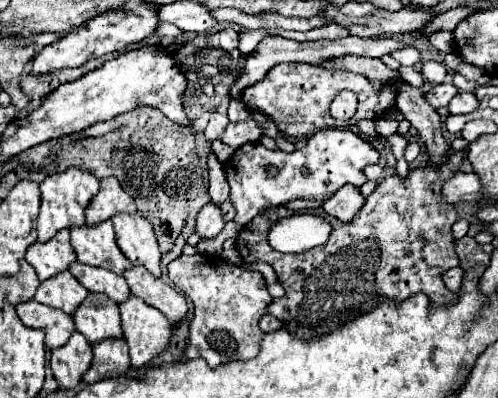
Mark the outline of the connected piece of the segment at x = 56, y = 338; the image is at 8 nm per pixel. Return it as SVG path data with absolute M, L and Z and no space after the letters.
M35 300L21 302L17 306L17 316L25 326L45 330L45 346L49 350L63 346L63 342L67 342L71 336L71 330L75 330L73 318L67 312L39 304Z

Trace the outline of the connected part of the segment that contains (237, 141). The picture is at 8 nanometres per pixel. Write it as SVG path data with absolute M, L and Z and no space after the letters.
M247 118L243 122L229 122L227 130L223 134L223 144L231 146L233 150L237 150L243 144L249 142L259 142L259 138L265 134L265 128L255 120L255 118Z

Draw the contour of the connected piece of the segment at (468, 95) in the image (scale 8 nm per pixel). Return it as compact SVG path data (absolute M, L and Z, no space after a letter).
M465 92L465 94L457 94L451 102L449 102L449 112L451 114L469 114L477 108L477 98L473 92Z

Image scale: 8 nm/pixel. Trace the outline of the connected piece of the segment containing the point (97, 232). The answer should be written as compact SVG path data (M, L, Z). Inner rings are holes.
M111 220L99 222L95 226L73 226L71 228L71 246L77 254L77 260L89 266L103 266L115 274L123 274L131 262L115 244L115 232Z

